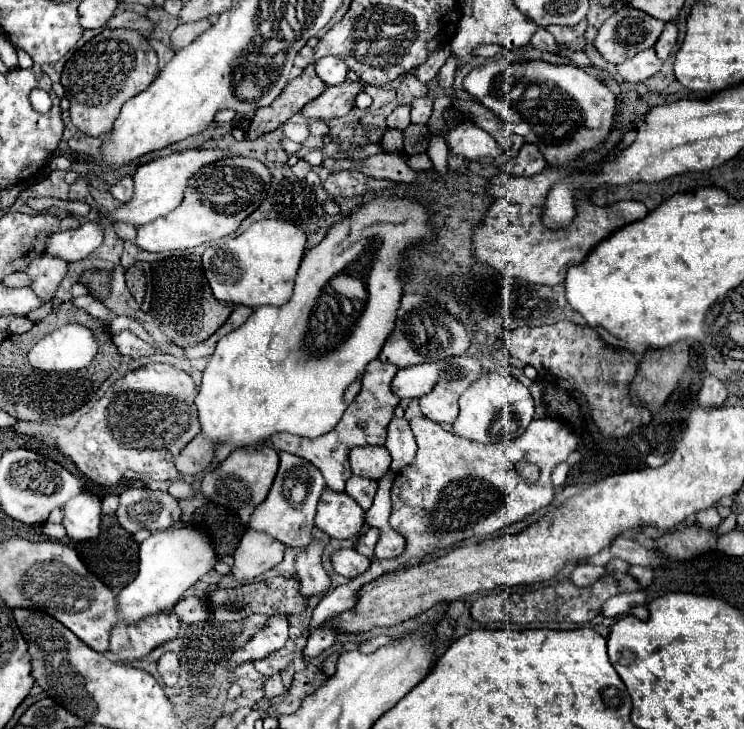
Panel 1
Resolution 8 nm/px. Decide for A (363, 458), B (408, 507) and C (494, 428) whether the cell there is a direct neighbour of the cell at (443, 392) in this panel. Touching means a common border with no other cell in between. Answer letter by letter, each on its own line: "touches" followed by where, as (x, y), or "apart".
A: apart
B: touches (431, 419)
C: touches (461, 394)

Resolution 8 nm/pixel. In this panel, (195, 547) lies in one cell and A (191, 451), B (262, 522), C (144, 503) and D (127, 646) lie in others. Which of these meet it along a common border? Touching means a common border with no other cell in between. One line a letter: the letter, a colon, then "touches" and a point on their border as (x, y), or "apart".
A: apart
B: apart
C: touches (161, 530)
D: touches (144, 618)

